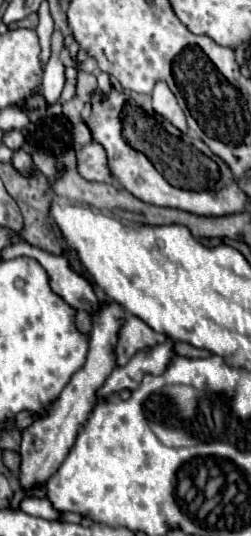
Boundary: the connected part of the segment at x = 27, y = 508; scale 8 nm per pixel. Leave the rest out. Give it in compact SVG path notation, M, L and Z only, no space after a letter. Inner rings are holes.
M24 498L20 502L20 508L30 516L40 516L46 520L60 518L60 512L52 506L52 502L48 502L48 498Z

